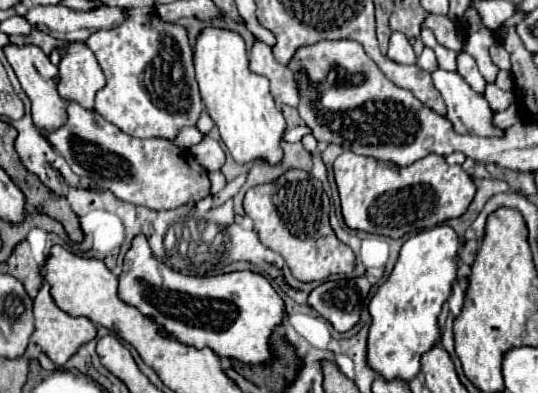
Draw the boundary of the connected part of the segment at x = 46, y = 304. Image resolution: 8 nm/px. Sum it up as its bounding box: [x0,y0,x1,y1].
[31,284,97,366]

